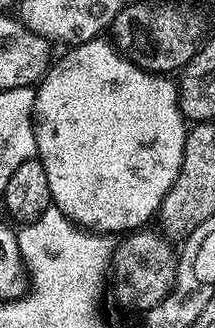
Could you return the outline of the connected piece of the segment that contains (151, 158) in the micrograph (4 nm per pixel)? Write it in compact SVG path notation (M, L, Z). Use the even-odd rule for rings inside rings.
M98 39L82 45L74 45L64 50L61 58L50 64L49 70L36 86L37 98L33 104L33 134L37 144L36 160L43 163L43 171L47 171L47 183L51 183L53 205L63 211L75 225L98 235L125 235L130 231L140 230L149 220L158 216L167 191L171 191L171 183L175 183L175 175L179 175L179 167L183 163L183 143L187 132L187 122L181 115L177 105L177 87L168 76L149 73L145 69L135 67L121 56L108 40Z

